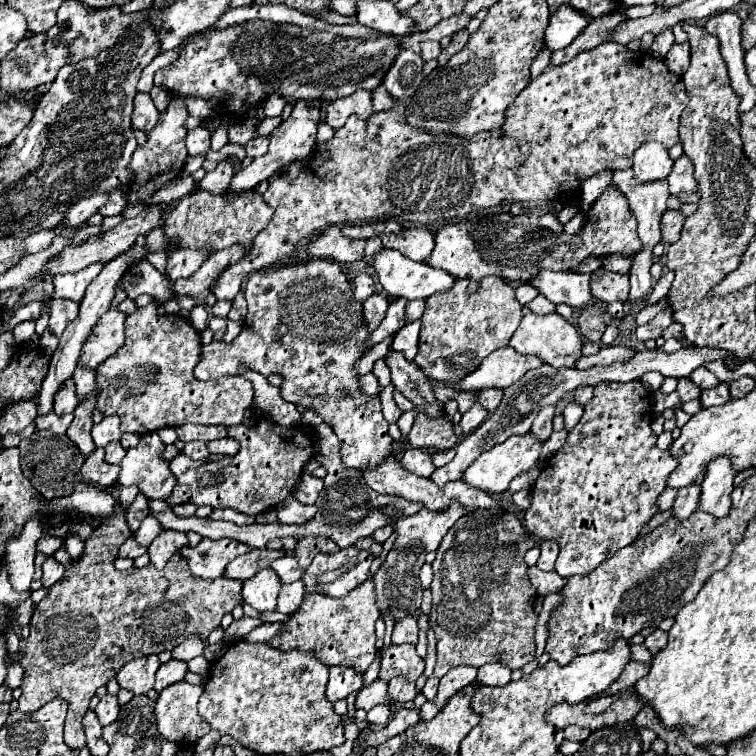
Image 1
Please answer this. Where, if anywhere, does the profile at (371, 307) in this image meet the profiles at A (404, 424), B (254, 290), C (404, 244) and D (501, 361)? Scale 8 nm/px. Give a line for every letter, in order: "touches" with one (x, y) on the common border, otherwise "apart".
A: apart
B: touches (364, 318)
C: apart
D: apart

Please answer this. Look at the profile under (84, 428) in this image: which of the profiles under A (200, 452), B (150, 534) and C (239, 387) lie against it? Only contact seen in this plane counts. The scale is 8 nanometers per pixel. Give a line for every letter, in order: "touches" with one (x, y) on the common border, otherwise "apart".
A: apart
B: apart
C: touches (95, 399)

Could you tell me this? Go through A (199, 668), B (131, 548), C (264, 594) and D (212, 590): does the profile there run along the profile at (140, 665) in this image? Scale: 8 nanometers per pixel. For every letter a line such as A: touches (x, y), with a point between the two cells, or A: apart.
A: apart
B: apart
C: apart
D: touches (133, 659)

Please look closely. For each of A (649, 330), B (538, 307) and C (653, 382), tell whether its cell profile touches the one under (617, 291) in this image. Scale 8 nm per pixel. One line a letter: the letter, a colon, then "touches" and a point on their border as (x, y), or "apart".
A: apart
B: apart
C: apart

